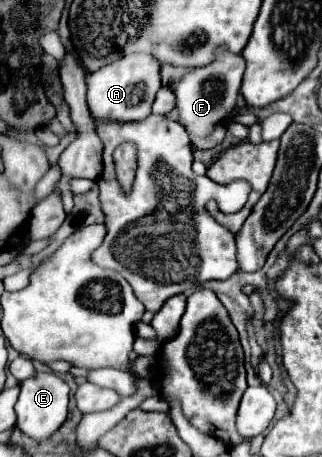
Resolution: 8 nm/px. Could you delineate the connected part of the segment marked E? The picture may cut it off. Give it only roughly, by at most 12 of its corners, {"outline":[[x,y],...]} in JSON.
{"outline":[[56,373],[20,383],[16,427],[48,439],[68,411],[68,385]]}

